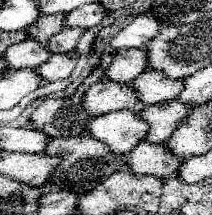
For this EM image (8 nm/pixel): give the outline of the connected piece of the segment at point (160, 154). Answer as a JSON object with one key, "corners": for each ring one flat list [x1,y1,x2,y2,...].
{"corners":[[138,143,126,157,126,165,132,175,156,175,162,181,176,179,178,163,182,159,170,155,166,147,154,143]]}

